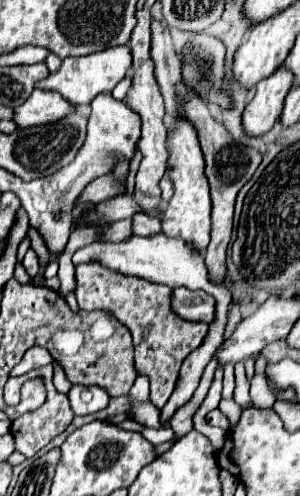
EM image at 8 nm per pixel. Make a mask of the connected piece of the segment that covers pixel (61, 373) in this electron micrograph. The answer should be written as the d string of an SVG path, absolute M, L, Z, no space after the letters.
M53 360L53 368L55 368L55 376L53 376L53 384L55 384L55 388L57 388L59 392L67 394L69 388L71 388L71 382L67 380L63 366L61 366L57 360Z

